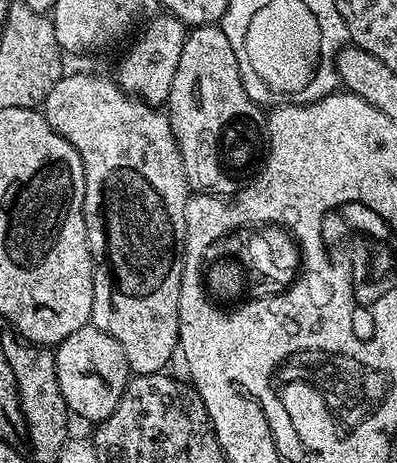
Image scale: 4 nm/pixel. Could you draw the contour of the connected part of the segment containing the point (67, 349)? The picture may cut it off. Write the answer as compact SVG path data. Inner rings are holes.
M93 323L84 324L75 334L67 334L63 342L56 345L57 381L65 399L65 407L74 417L100 422L110 416L119 406L125 387L131 379L129 363L123 354L123 346Z

